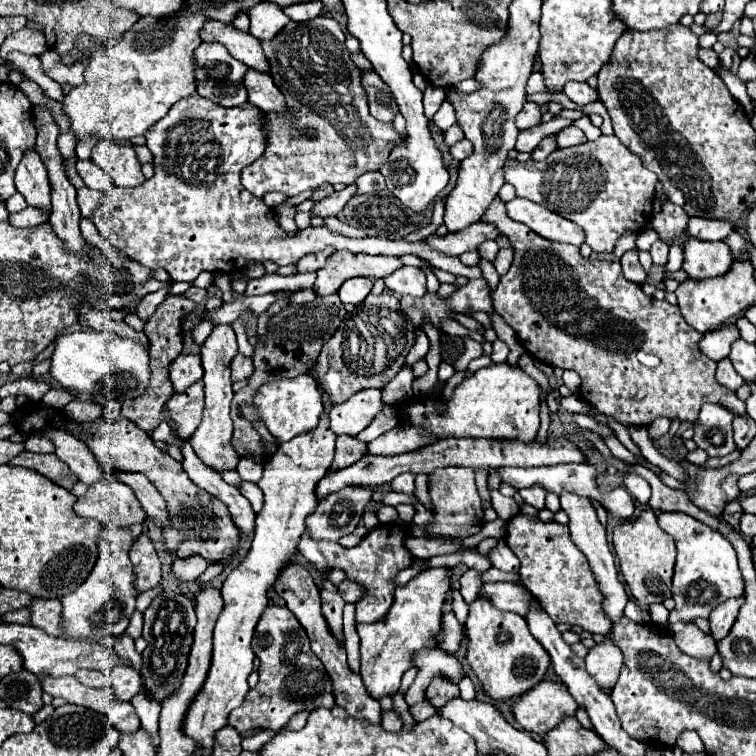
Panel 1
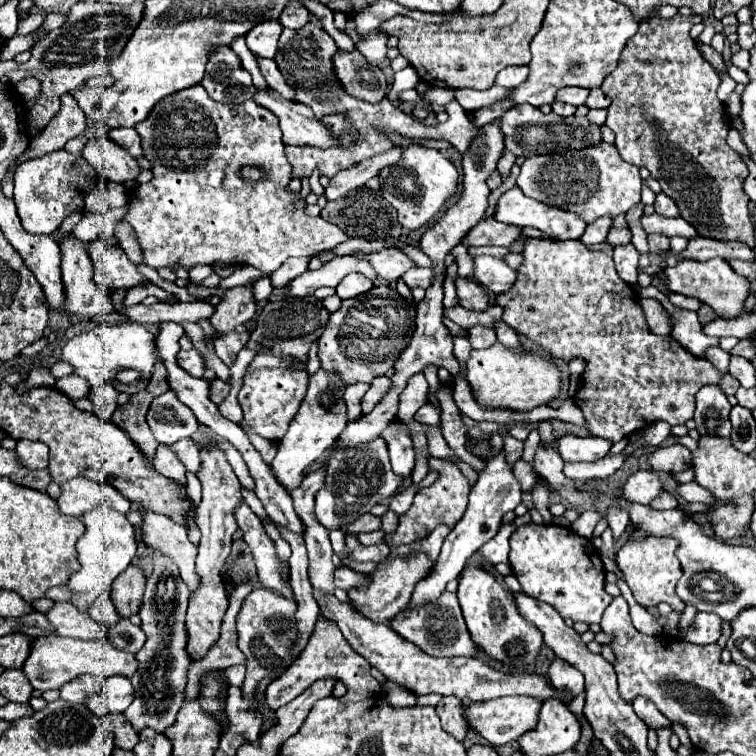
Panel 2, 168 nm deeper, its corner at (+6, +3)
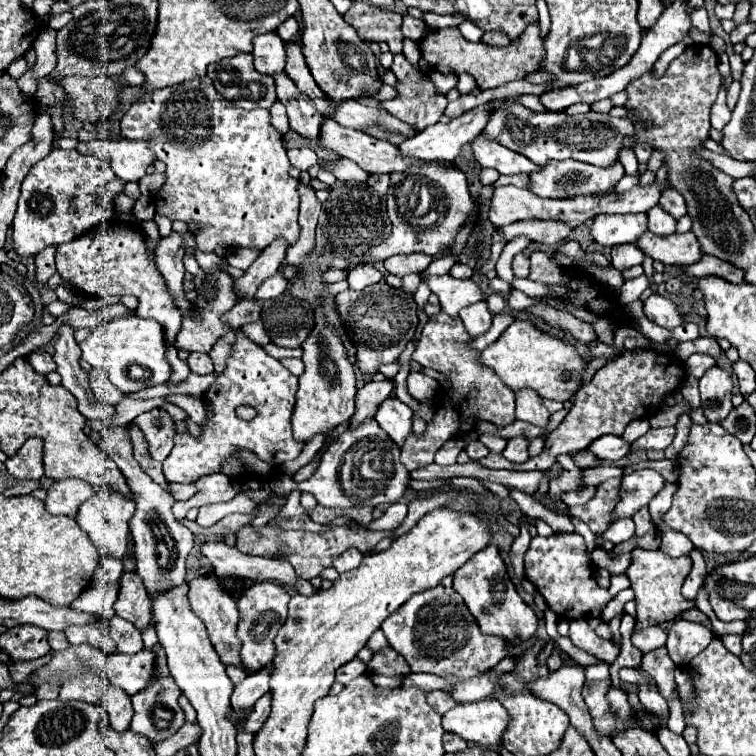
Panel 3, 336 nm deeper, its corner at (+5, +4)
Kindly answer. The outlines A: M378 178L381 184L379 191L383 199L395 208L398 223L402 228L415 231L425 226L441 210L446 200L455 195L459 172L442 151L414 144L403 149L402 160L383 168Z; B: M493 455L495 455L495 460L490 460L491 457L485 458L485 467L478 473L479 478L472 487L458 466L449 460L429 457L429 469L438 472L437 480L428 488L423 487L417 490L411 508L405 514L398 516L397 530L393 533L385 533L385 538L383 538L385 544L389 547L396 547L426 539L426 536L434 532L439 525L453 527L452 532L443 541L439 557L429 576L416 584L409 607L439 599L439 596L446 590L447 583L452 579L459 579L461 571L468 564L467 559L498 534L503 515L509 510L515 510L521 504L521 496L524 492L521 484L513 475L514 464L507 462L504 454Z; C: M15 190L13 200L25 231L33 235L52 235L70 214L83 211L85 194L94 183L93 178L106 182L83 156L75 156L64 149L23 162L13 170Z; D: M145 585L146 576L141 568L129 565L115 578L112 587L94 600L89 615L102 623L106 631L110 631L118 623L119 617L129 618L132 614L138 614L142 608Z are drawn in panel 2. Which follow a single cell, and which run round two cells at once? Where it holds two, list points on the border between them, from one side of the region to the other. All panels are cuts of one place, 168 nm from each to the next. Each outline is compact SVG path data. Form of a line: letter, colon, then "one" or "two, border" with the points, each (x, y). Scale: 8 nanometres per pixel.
A: one
B: two, border (472, 487), (467, 496), (466, 508), (453, 527)
C: one
D: two, border (111, 588), (111, 601), (120, 616)

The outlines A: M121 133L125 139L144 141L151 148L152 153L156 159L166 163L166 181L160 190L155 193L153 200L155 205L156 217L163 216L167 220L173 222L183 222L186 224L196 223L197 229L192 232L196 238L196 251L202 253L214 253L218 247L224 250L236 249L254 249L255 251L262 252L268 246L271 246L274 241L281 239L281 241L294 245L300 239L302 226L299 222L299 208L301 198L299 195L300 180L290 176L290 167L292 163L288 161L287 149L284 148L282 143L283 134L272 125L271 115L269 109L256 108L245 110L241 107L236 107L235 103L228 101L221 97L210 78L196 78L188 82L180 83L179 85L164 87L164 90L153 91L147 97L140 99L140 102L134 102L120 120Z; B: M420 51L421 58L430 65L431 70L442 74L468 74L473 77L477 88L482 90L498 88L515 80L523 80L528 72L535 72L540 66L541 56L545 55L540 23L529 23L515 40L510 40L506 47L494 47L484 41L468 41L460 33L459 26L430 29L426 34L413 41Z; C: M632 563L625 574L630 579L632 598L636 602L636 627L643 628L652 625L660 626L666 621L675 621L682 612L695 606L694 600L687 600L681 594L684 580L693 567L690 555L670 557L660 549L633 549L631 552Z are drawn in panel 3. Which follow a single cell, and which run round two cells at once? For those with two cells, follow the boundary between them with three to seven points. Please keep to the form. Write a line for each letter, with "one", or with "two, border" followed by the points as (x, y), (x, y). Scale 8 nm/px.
A: one
B: one
C: one

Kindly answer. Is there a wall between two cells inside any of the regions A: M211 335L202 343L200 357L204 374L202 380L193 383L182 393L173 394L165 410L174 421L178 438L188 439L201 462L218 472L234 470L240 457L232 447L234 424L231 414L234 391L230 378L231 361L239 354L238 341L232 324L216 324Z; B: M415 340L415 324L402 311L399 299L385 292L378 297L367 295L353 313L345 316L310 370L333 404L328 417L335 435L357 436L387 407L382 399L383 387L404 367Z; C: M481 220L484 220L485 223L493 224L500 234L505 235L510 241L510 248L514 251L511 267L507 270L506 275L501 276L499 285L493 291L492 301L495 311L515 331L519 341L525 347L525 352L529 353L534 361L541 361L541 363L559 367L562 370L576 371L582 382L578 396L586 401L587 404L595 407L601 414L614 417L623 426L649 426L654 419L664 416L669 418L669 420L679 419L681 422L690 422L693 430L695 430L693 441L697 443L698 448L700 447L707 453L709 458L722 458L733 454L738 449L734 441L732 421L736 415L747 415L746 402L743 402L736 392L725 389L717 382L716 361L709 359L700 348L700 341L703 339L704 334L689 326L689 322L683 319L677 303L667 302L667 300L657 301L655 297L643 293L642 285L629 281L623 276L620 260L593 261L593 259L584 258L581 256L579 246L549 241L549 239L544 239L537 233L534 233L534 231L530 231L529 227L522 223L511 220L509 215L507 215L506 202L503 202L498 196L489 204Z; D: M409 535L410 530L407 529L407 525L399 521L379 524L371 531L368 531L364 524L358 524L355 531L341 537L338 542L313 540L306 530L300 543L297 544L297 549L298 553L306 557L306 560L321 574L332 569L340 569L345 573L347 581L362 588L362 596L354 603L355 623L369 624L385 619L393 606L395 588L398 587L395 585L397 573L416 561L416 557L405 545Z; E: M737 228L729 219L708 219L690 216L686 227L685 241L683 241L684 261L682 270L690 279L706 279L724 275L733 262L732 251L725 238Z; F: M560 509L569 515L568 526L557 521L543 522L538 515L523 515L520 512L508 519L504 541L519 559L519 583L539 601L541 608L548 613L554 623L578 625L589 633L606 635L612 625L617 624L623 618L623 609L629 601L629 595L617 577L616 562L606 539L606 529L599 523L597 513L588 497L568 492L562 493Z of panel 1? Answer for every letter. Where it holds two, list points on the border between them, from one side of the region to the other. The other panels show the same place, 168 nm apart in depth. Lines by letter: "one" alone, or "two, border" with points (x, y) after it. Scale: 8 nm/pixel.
A: two, border (202, 380), (204, 408), (200, 422), (189, 438)
B: two, border (381, 390), (376, 387), (363, 388), (355, 392), (344, 402), (333, 405)
C: two, border (733, 416), (721, 404), (706, 402), (700, 409), (696, 419), (691, 423)
D: two, border (367, 529), (359, 541), (352, 546), (347, 547), (337, 542)
E: two, border (686, 239), (688, 237), (696, 237), (706, 241), (724, 240)
F: two, border (568, 526), (570, 539), (588, 563), (595, 586), (601, 595), (602, 612), (611, 626)

